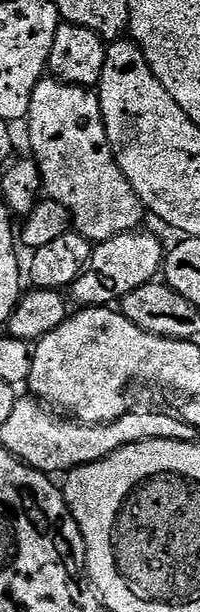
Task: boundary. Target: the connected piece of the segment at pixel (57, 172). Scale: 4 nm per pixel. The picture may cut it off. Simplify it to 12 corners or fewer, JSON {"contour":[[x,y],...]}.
{"contour":[[45,77],[28,143],[47,198],[93,244],[146,216],[100,96]]}

